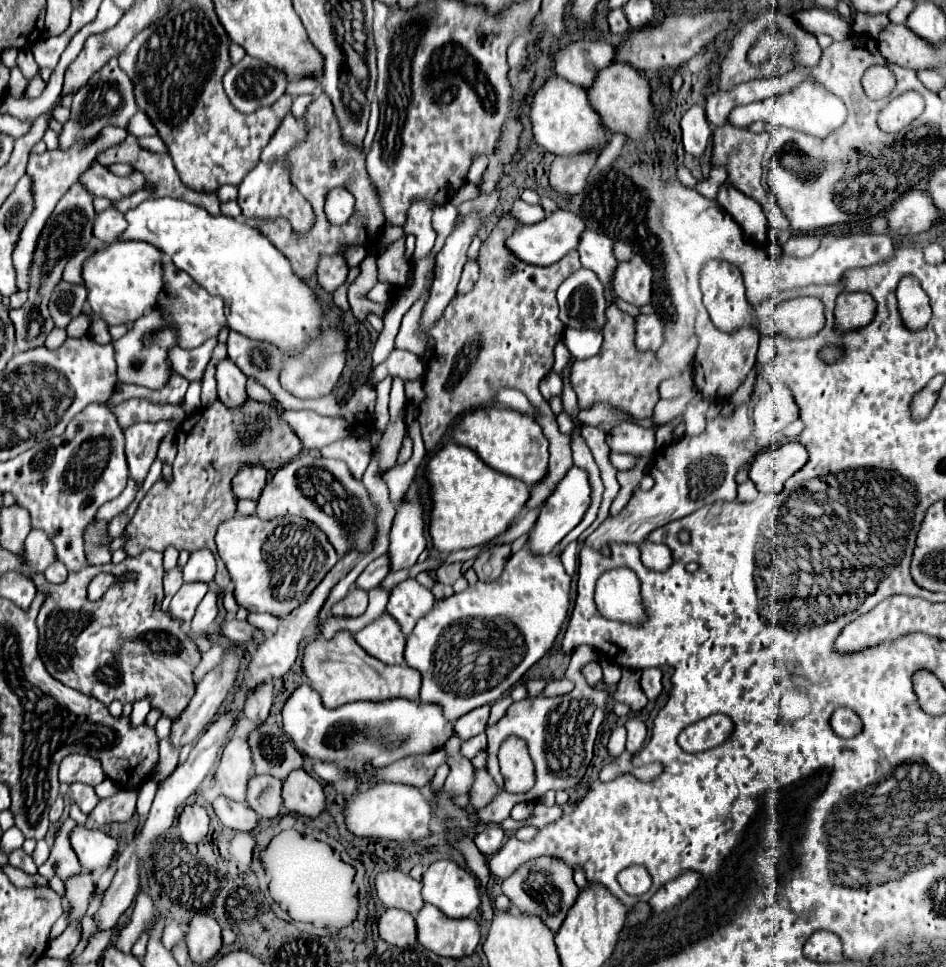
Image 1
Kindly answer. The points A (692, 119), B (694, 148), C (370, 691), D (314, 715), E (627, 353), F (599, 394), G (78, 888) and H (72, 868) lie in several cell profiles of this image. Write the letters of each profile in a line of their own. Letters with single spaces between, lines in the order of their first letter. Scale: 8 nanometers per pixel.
A B
C
D
E F
G
H

